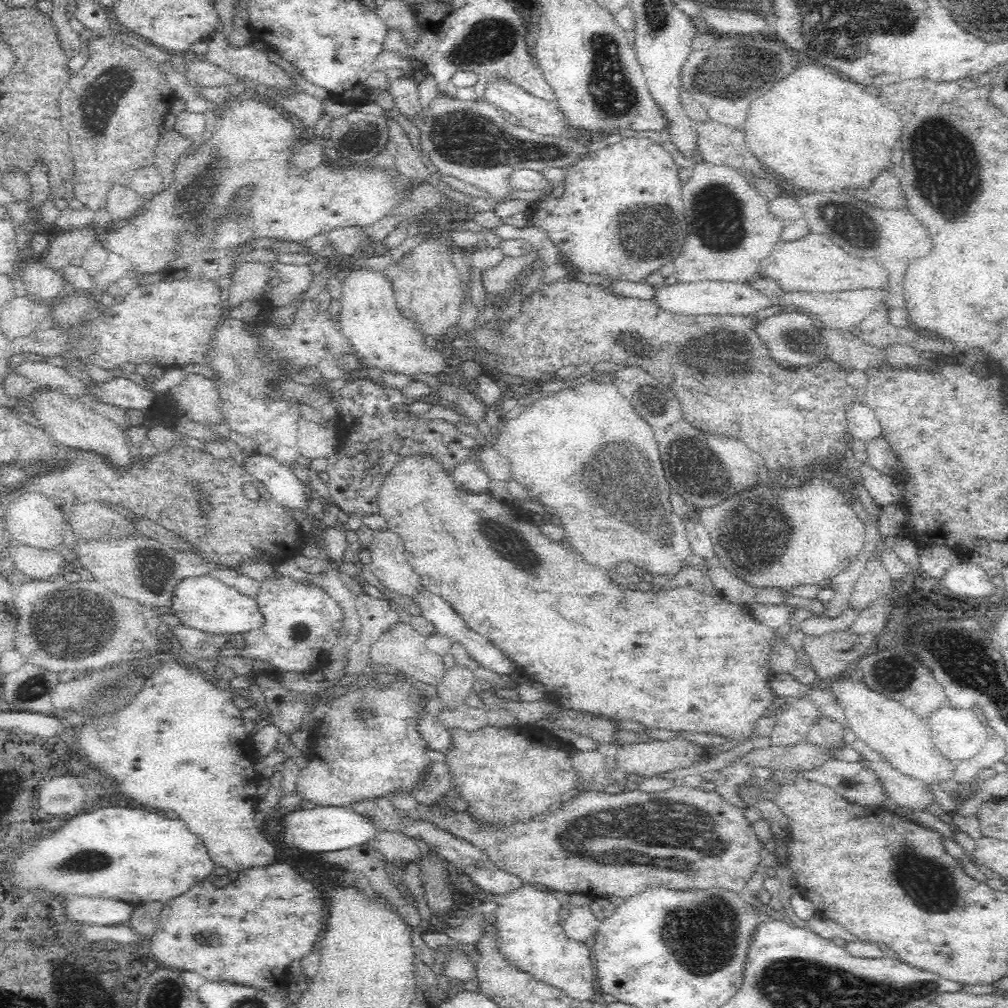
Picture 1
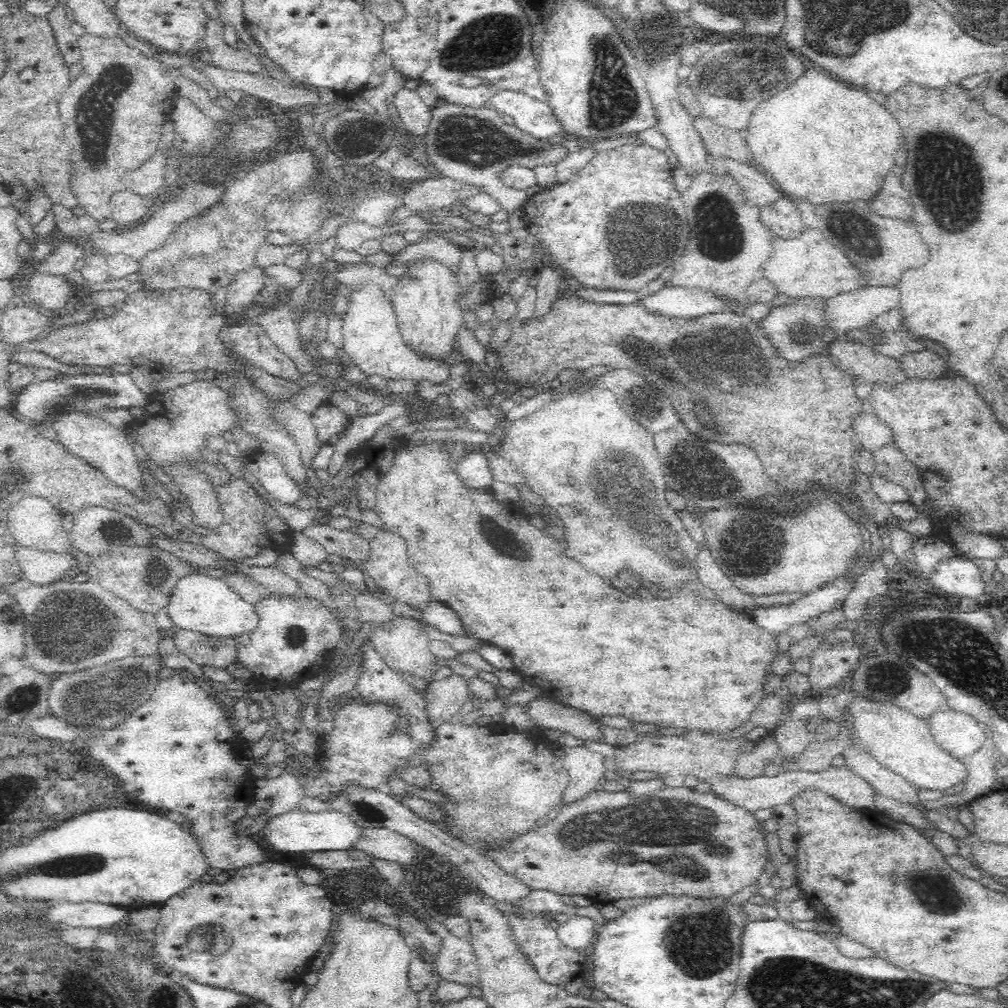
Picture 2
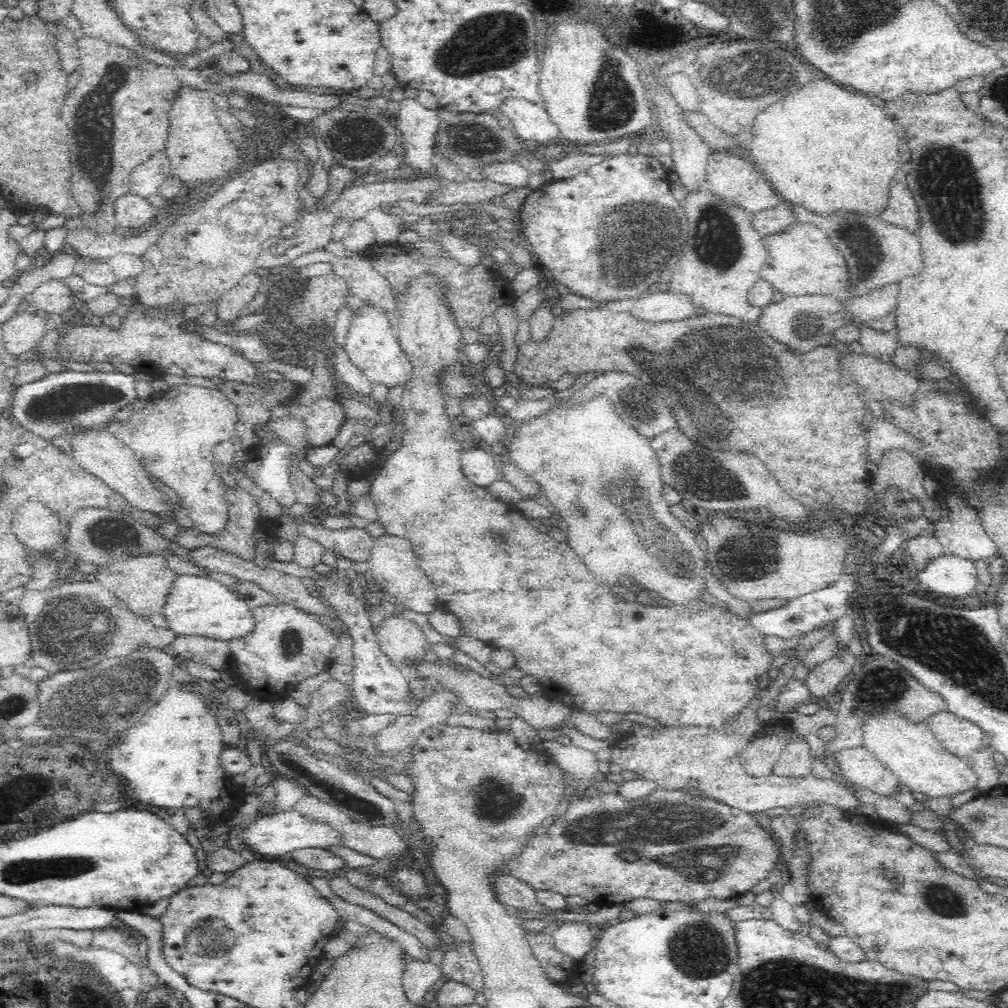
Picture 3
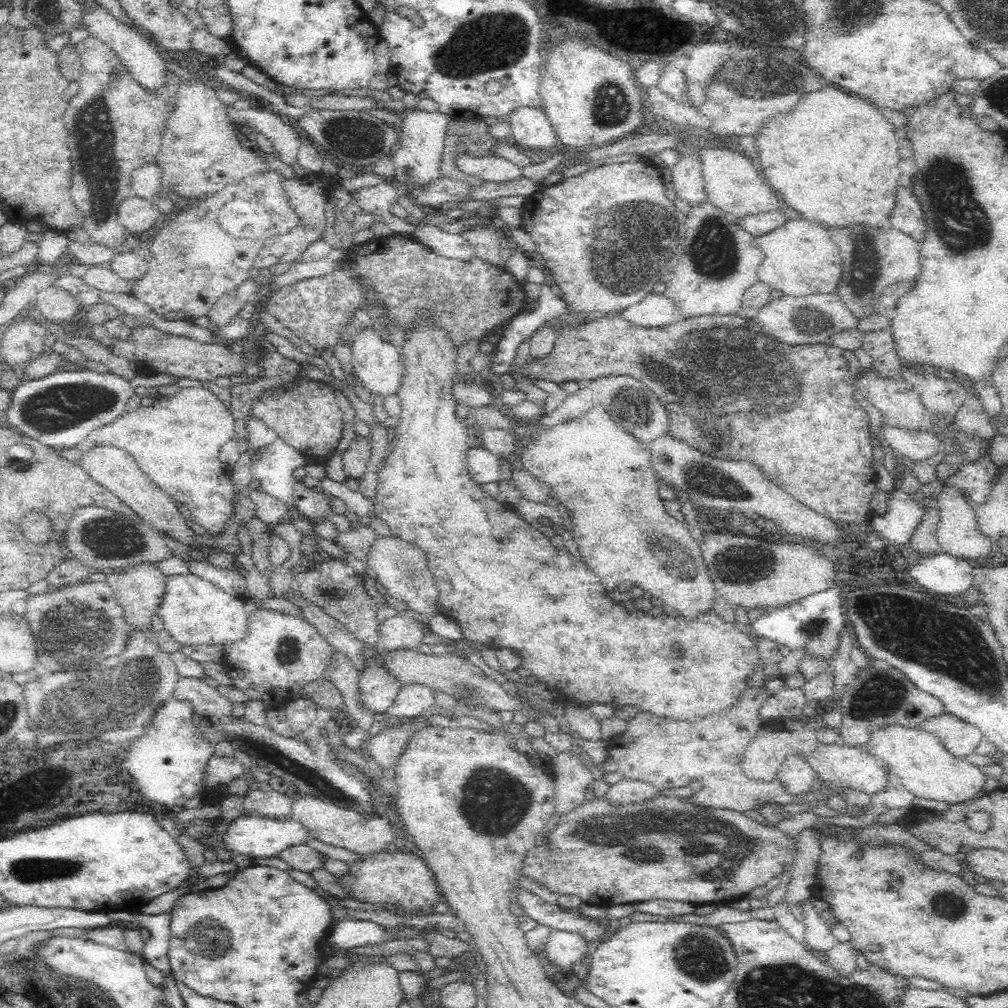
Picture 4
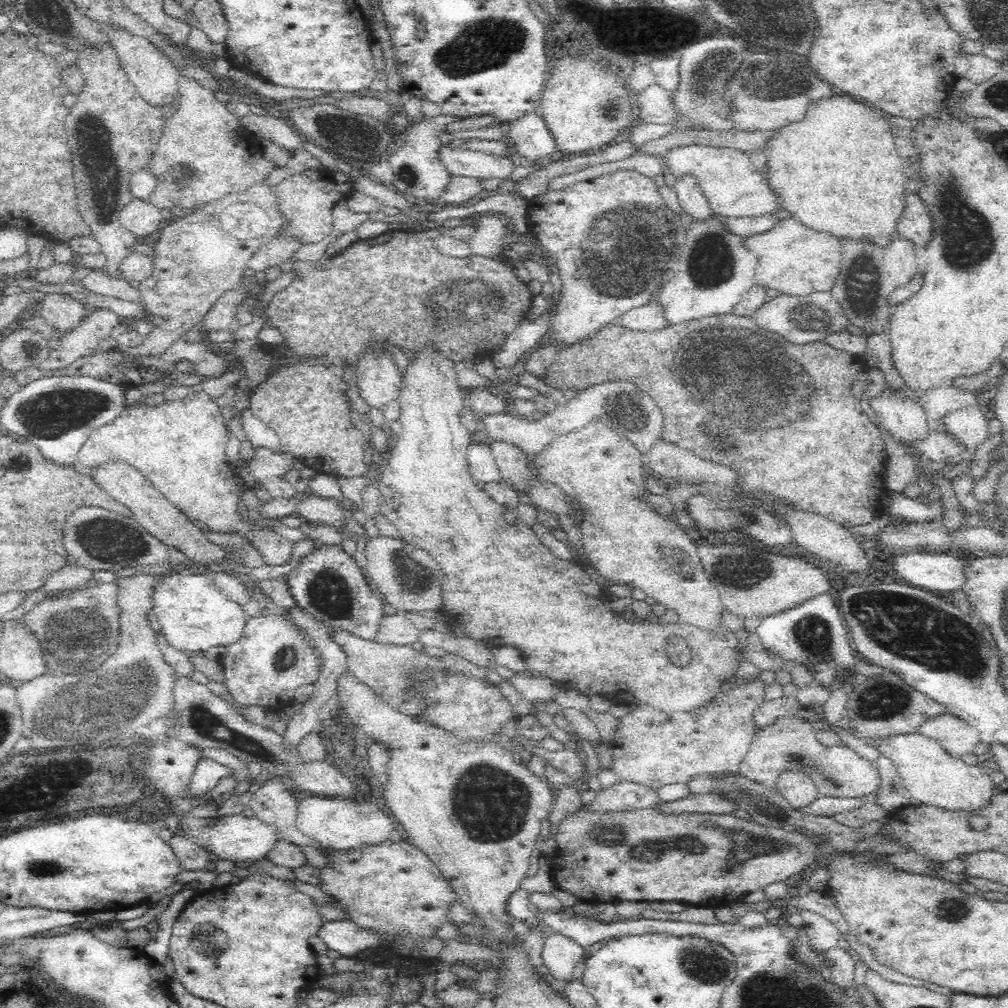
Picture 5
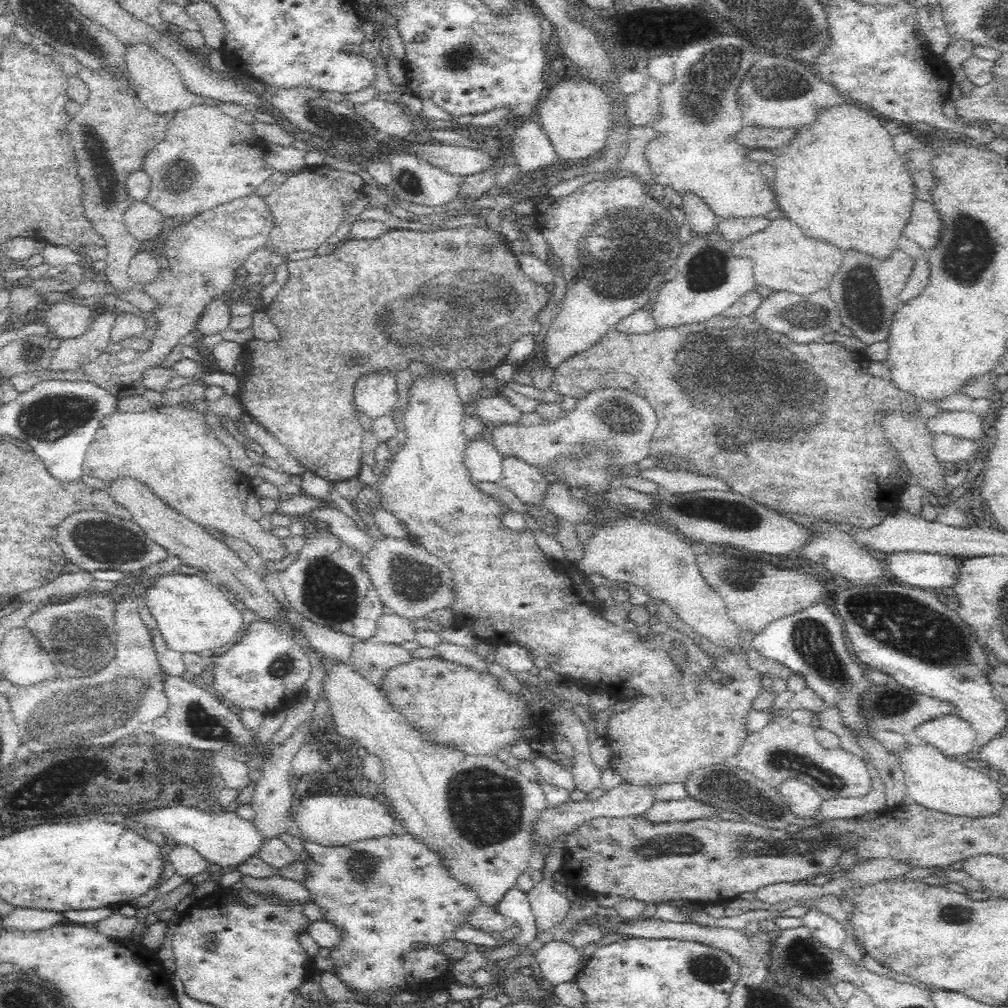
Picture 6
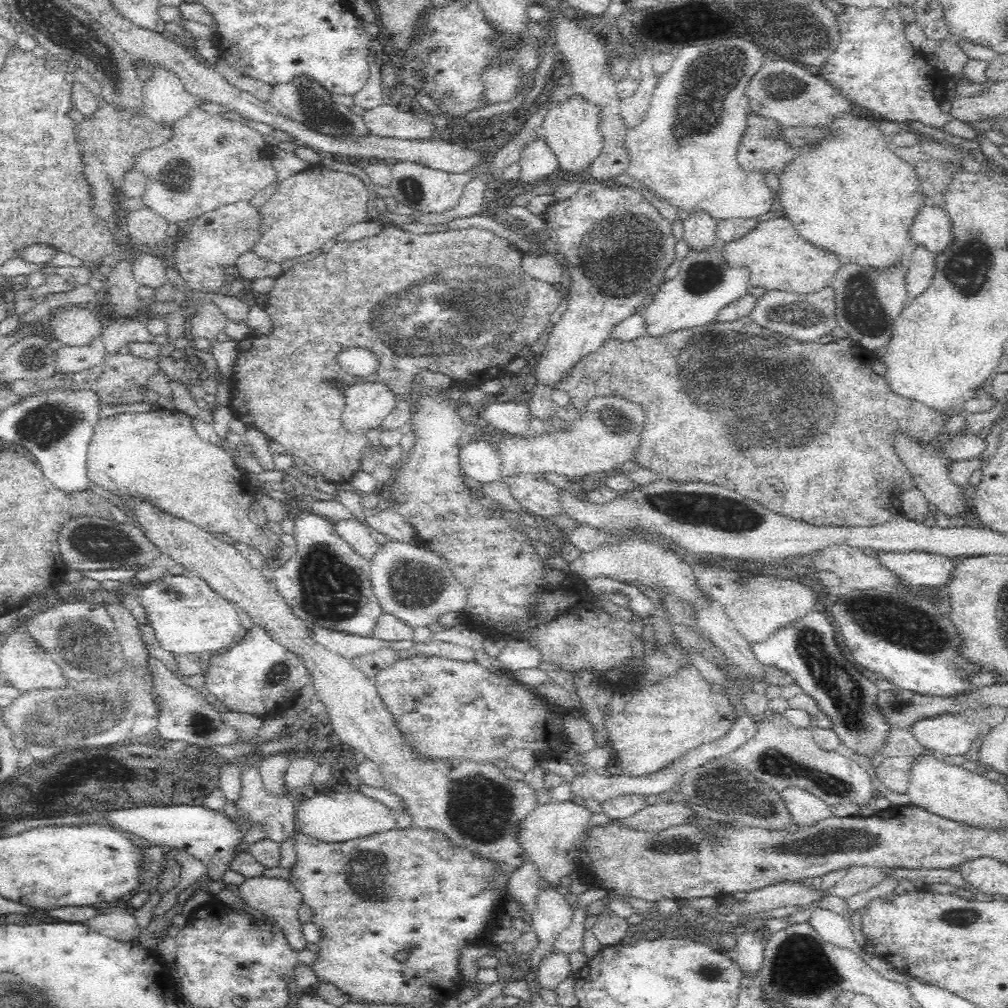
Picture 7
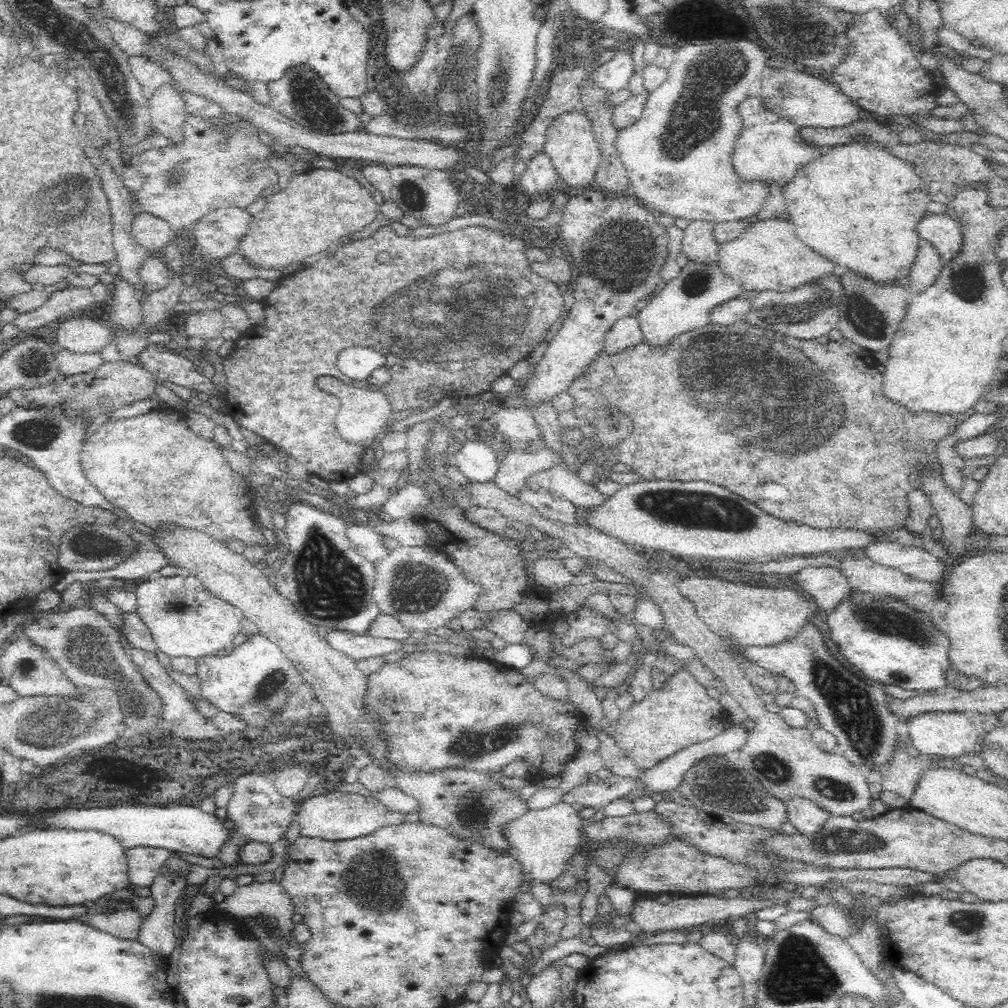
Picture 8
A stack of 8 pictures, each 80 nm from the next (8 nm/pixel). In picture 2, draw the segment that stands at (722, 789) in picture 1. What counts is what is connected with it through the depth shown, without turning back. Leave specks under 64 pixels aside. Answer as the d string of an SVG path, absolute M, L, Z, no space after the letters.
M765 737L756 744L753 750L744 752L737 757L734 775L742 780L757 778L768 765L768 760L772 760L774 756L778 755L778 745L770 743L770 738Z

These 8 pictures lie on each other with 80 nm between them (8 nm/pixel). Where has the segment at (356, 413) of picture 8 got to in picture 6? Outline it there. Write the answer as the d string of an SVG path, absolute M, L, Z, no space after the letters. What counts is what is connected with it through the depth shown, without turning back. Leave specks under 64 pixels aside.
M384 369L358 376L353 386L354 408L374 420L388 415L398 404L398 382L394 371Z

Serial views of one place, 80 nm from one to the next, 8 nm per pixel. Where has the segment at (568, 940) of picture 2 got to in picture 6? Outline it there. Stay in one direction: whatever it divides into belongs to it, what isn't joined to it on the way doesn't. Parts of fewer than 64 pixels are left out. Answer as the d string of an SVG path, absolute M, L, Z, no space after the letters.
M550 940L534 957L541 976L554 986L572 982L583 966L582 954L568 940Z

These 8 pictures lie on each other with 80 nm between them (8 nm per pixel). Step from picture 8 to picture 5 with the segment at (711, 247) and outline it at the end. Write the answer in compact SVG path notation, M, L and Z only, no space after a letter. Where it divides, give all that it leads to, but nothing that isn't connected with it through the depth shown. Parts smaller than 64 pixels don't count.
M682 173L678 178L676 178L676 182L674 182L673 190L677 195L677 199L679 200L679 205L681 206L682 210L690 214L690 216L692 217L702 216L702 218L698 218L698 219L703 219L704 216L707 217L708 215L712 214L712 210L709 207L708 199L706 198L706 195L704 195L704 191L702 191L702 187L700 187L700 183L698 183L698 177L696 177L694 173Z

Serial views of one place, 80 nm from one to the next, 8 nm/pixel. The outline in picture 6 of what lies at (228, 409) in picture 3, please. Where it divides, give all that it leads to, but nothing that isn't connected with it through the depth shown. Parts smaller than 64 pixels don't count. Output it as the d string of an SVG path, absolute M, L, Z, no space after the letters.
M204 397L190 403L190 406L160 406L146 412L116 412L104 418L96 429L83 456L83 473L101 480L132 475L152 488L166 504L197 525L210 526L226 537L232 536L248 542L264 561L280 562L288 555L288 548L281 538L276 537L272 531L266 532L246 515L245 501L251 492L249 474L242 474L232 466L228 445L216 435L214 424L210 424L208 418L212 418L212 415Z

